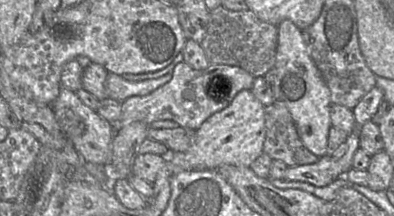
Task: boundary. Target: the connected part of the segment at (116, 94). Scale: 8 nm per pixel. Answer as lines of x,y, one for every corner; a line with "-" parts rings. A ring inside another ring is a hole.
108,73
106,79
106,89
109,98
123,103
134,96
141,97
148,95
170,82
171,79
172,75
168,74
155,80
130,82
124,79
122,75

